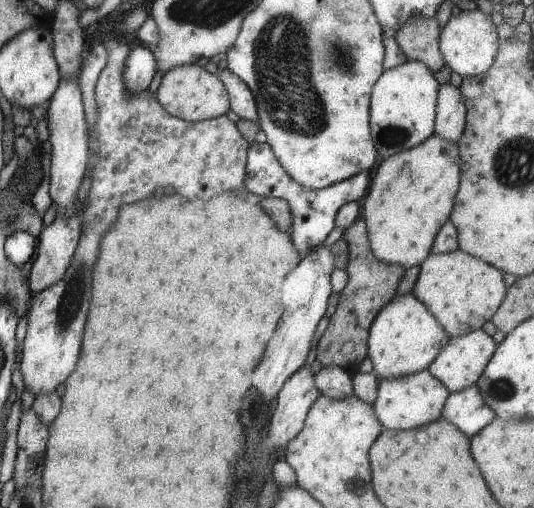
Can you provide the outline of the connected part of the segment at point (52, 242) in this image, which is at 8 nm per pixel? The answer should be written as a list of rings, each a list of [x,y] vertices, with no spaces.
[[[56,215],[50,226],[40,230],[29,263],[27,285],[31,294],[39,293],[62,278],[79,241],[81,224],[80,215],[70,218]]]

